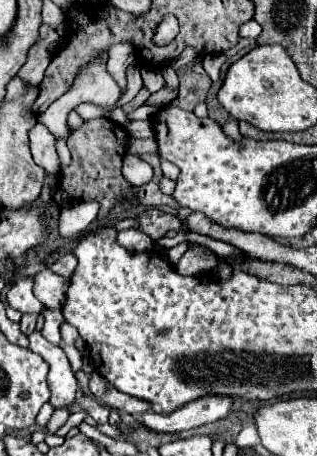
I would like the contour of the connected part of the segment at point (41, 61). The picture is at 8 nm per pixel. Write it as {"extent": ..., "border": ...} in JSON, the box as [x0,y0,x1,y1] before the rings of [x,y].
{"extent":[19,25,59,87],"border":[[[41,25],[41,31],[39,31],[39,39],[37,43],[29,49],[29,55],[27,55],[27,63],[19,69],[19,77],[35,87],[41,79],[44,77],[45,70],[51,62],[52,56],[49,53],[49,45],[51,43],[57,43],[59,41],[59,35],[55,29],[49,29],[47,25]]]}

